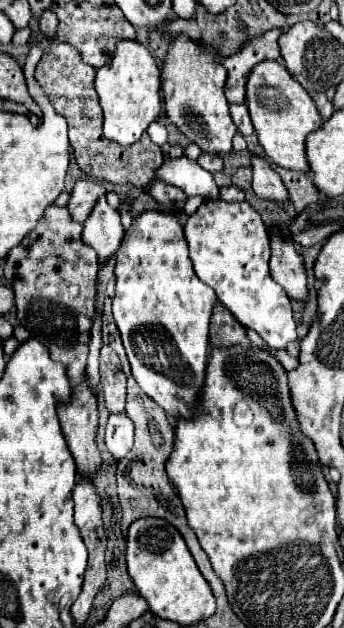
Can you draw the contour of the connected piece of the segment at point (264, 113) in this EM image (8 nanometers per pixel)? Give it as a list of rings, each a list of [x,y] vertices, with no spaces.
[[[260,62],[248,78],[248,92],[246,92],[246,104],[250,108],[252,124],[258,134],[260,146],[264,148],[264,154],[270,162],[274,162],[280,168],[286,170],[298,170],[298,172],[310,172],[310,164],[306,158],[306,136],[322,126],[322,116],[318,114],[312,98],[308,92],[294,82],[294,78],[288,74],[288,70],[278,62]]]

